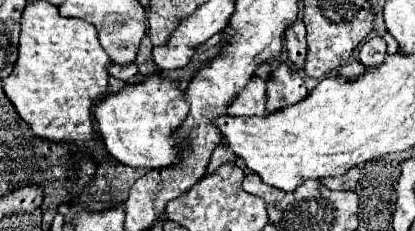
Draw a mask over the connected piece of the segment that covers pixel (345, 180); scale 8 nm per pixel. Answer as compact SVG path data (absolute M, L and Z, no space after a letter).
M352 168L352 170L348 170L346 174L342 174L342 176L336 176L336 178L324 178L324 180L320 180L326 188L330 188L330 190L354 190L354 186L358 184L358 180L360 180L360 170L358 168Z

